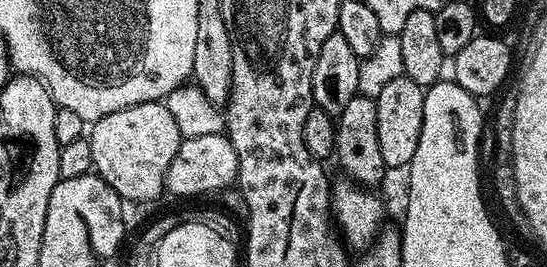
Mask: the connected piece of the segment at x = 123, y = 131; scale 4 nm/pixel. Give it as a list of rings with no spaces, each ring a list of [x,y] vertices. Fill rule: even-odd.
[[[164,101],[139,103],[102,117],[97,123],[91,124],[87,141],[95,174],[108,182],[120,194],[121,200],[141,205],[148,205],[151,199],[165,194],[170,161],[174,161],[182,150],[182,136],[178,123]]]

